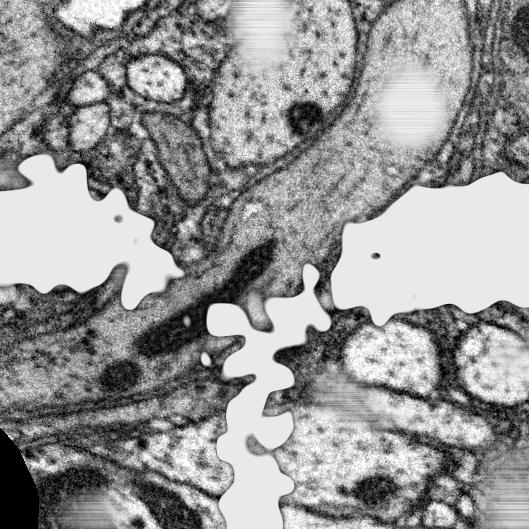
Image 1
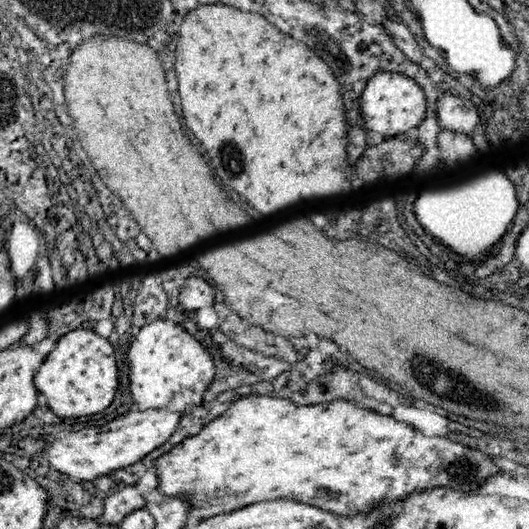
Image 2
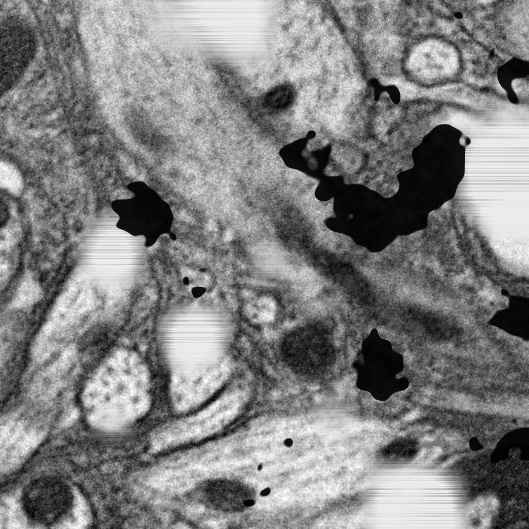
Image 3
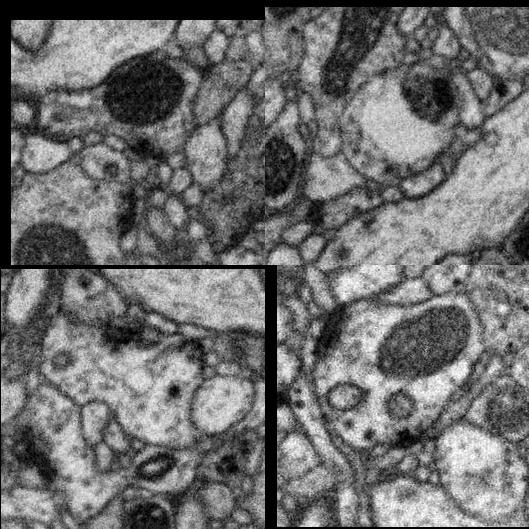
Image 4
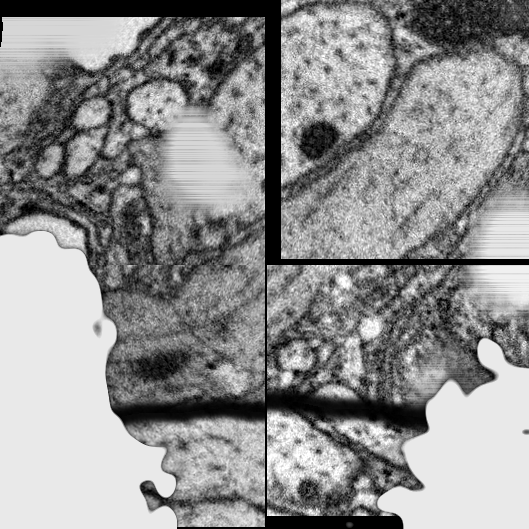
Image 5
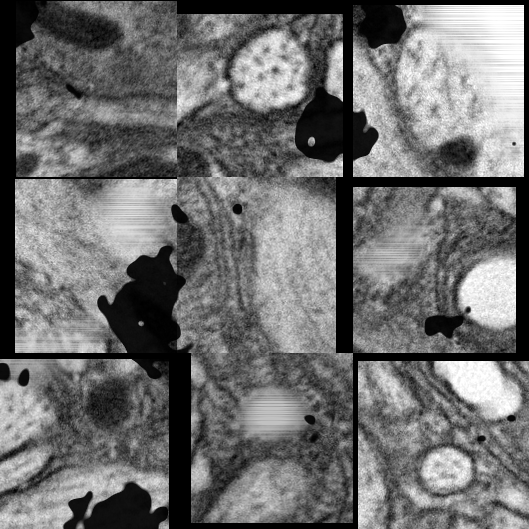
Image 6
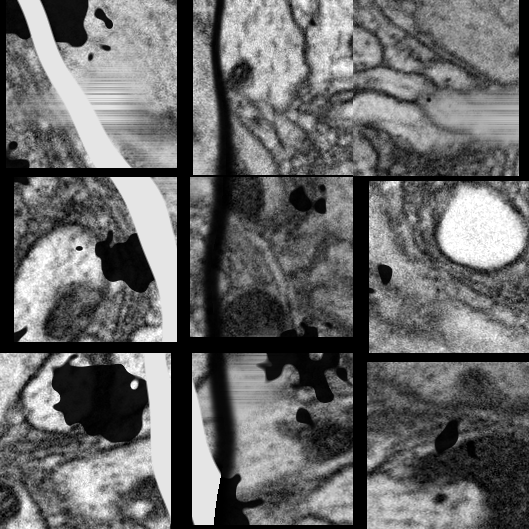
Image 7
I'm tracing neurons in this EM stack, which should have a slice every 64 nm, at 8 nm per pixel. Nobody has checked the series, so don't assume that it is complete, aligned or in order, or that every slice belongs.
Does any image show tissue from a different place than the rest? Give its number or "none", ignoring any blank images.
4

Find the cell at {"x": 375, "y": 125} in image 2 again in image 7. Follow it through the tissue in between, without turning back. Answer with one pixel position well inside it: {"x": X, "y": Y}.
{"x": 354, "y": 49}

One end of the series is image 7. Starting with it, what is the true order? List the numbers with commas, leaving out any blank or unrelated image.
7, 3, 6, 1, 5, 2

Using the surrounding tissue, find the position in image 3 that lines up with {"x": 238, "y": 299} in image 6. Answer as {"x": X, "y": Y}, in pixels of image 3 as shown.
{"x": 72, "y": 94}

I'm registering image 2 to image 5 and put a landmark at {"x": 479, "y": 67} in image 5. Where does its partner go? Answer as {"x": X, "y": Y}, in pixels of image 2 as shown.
{"x": 110, "y": 43}

